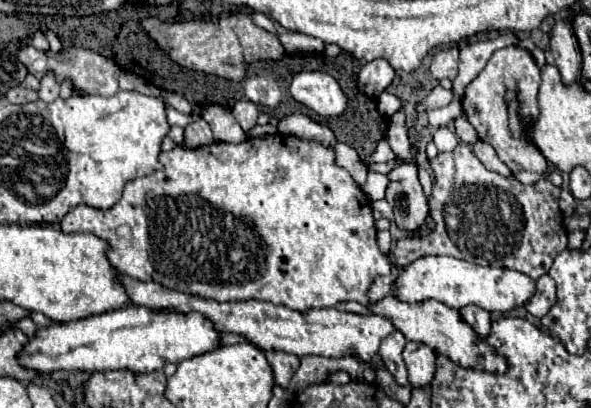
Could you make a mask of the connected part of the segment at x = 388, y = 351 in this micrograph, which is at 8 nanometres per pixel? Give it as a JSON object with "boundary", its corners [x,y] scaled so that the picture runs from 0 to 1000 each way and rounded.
{"boundary":[[[667,811],[663,821],[657,821],[646,841],[643,841],[643,875],[653,895],[653,904],[667,919],[667,929],[673,934],[673,944],[690,944],[690,919],[687,919],[687,900],[680,885],[680,860],[684,860],[687,831],[677,811]]]}

